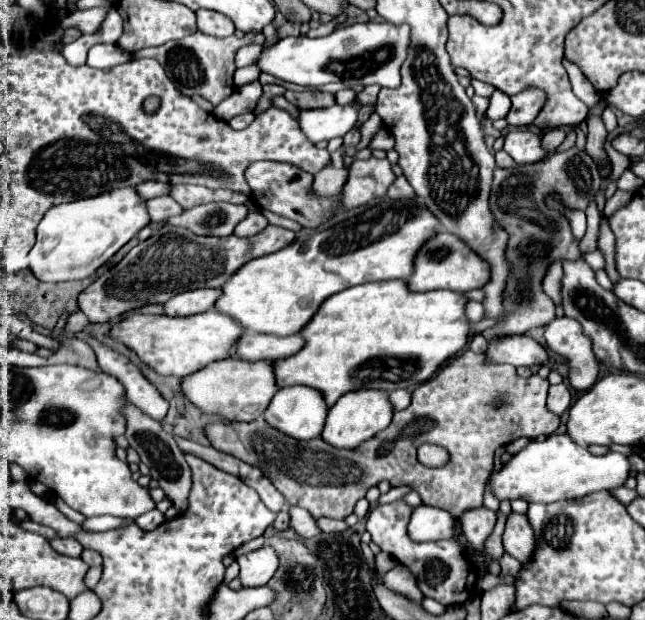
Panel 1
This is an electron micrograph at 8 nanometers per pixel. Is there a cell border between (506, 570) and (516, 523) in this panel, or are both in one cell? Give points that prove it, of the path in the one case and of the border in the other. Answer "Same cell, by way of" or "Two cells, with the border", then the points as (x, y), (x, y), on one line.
Two cells, with the border (506, 553), (510, 554), (513, 558), (516, 558), (520, 563), (523, 564)

